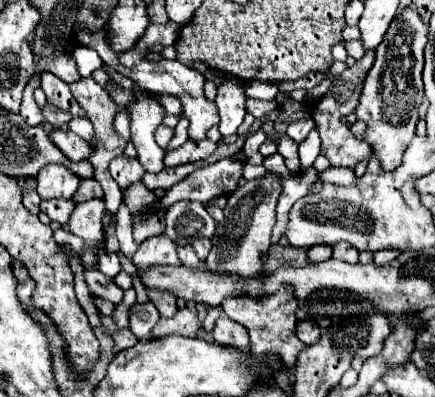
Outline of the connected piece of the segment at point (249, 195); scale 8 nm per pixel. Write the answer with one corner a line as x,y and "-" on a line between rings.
267,173
263,179
247,181
233,195
229,195
223,209
225,219
215,229
211,239
213,247
205,259
205,269
211,273
237,273
237,277
255,277
261,271
261,255
271,247
271,231
275,225
275,205
279,191
279,177

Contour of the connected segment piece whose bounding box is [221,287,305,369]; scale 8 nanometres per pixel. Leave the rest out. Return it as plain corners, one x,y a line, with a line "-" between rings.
291,287
285,291
271,293
267,297
235,297
227,299
221,303
225,315
241,325
247,327
249,339
251,339
251,353
253,357
271,357
277,355
281,357
281,363
287,369
293,369
297,365
297,353
303,351
303,343
297,339
295,329
297,329
297,317
295,311
299,309
297,297

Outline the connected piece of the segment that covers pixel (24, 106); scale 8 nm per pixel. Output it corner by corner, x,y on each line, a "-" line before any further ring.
39,73
33,74
31,79
29,79
23,92
20,114
25,119
26,123
32,127
42,124
44,131
50,136
53,132
53,127
45,121
41,109
33,98
34,90
40,87
40,80

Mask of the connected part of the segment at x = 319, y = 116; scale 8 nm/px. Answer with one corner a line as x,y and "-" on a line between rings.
369,51
363,55
363,59
359,59
353,67
345,69
339,77
333,79
327,95
321,97
321,101
317,103
317,107
313,109
313,121
317,123
319,135
321,135
321,153
331,161
331,165
339,165
339,167
355,167
357,161
361,159
369,159
371,157
371,149
365,141
355,139
355,135
349,131
349,127
345,123
341,123
341,117
347,117
355,111
355,107
359,105
359,97
361,97
361,89
363,89
363,79
367,75
367,71
371,69
375,61
375,53

